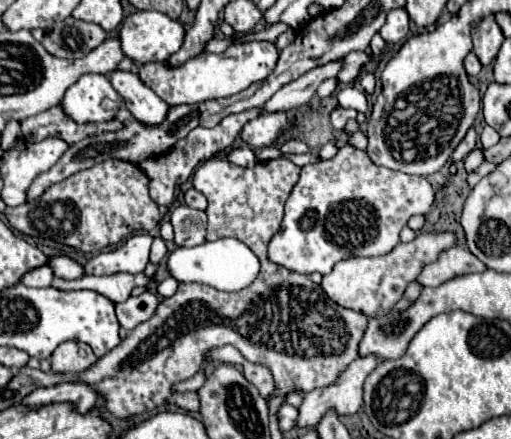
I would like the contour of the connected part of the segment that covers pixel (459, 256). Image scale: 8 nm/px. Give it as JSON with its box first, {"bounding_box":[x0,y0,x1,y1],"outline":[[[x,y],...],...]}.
{"bounding_box":[418,247,486,287],"outline":[[[454,247],[448,249],[446,253],[442,253],[438,257],[438,261],[426,265],[426,269],[422,269],[418,283],[426,285],[426,287],[438,287],[444,281],[450,281],[458,275],[466,275],[466,273],[482,273],[486,271],[486,265],[474,257],[468,249],[462,247]]]}

